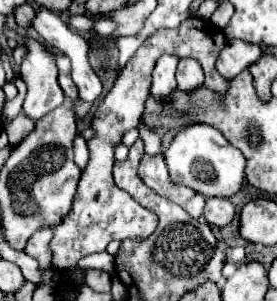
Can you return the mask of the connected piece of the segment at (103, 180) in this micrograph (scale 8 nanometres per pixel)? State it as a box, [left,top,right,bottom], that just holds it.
[50,18,228,270]

